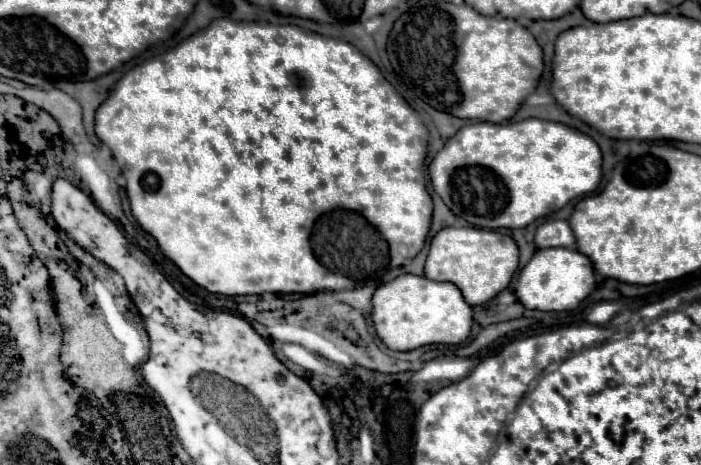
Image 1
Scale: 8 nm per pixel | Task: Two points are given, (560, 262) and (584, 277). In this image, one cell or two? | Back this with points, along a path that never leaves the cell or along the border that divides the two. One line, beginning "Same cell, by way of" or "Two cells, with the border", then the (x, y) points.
Same cell, by way of (571, 273)

